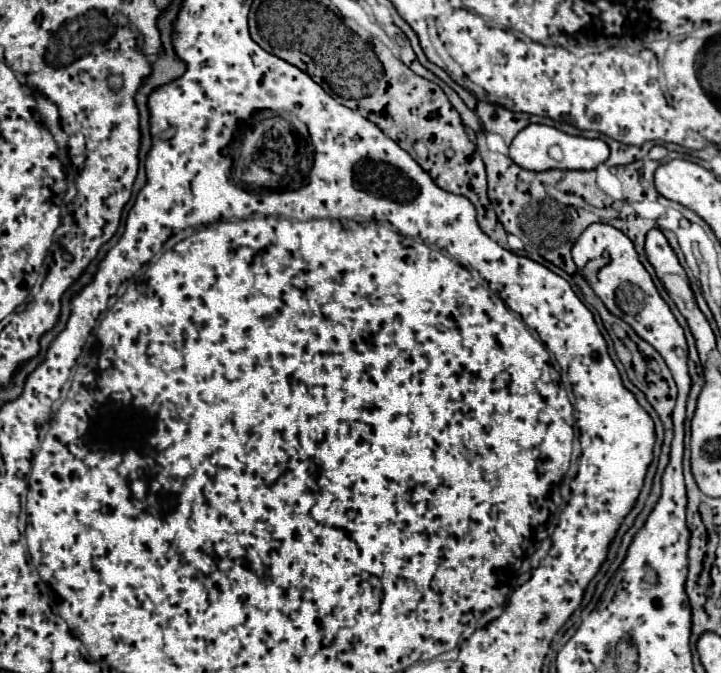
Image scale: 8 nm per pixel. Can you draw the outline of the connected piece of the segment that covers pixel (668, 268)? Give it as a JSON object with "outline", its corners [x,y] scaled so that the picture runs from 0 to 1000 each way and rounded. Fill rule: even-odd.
{"outline":[[[903,340],[903,346],[897,346],[895,376],[914,412],[922,406],[939,406],[939,409],[950,412],[950,403],[936,379],[936,373],[931,370],[928,358],[922,355],[922,349],[914,340]]]}

